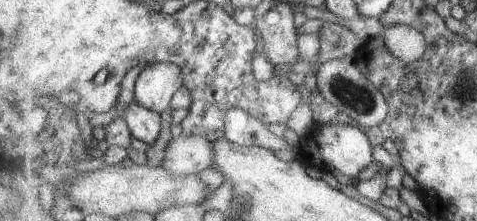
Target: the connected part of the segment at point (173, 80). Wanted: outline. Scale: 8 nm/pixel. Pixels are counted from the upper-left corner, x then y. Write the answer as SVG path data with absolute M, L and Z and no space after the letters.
M173 63L147 65L135 81L134 97L141 105L165 113L173 95L184 85L181 67Z

